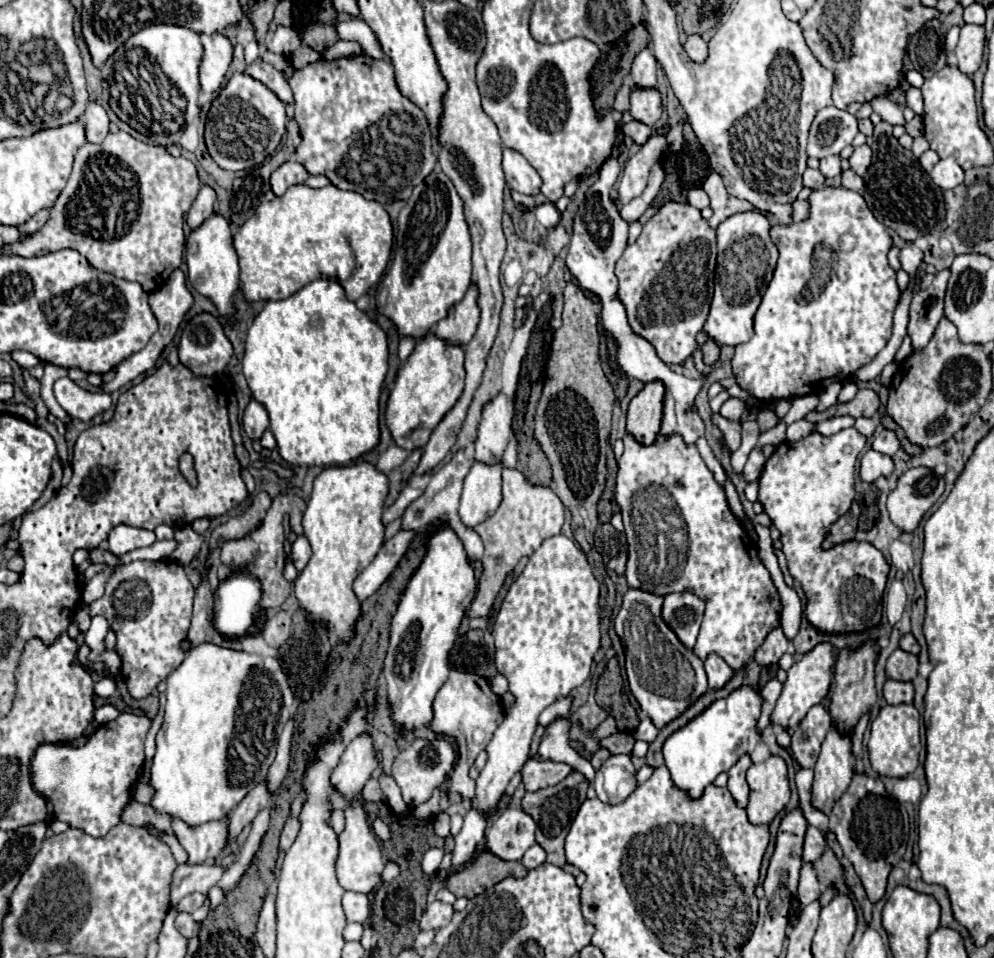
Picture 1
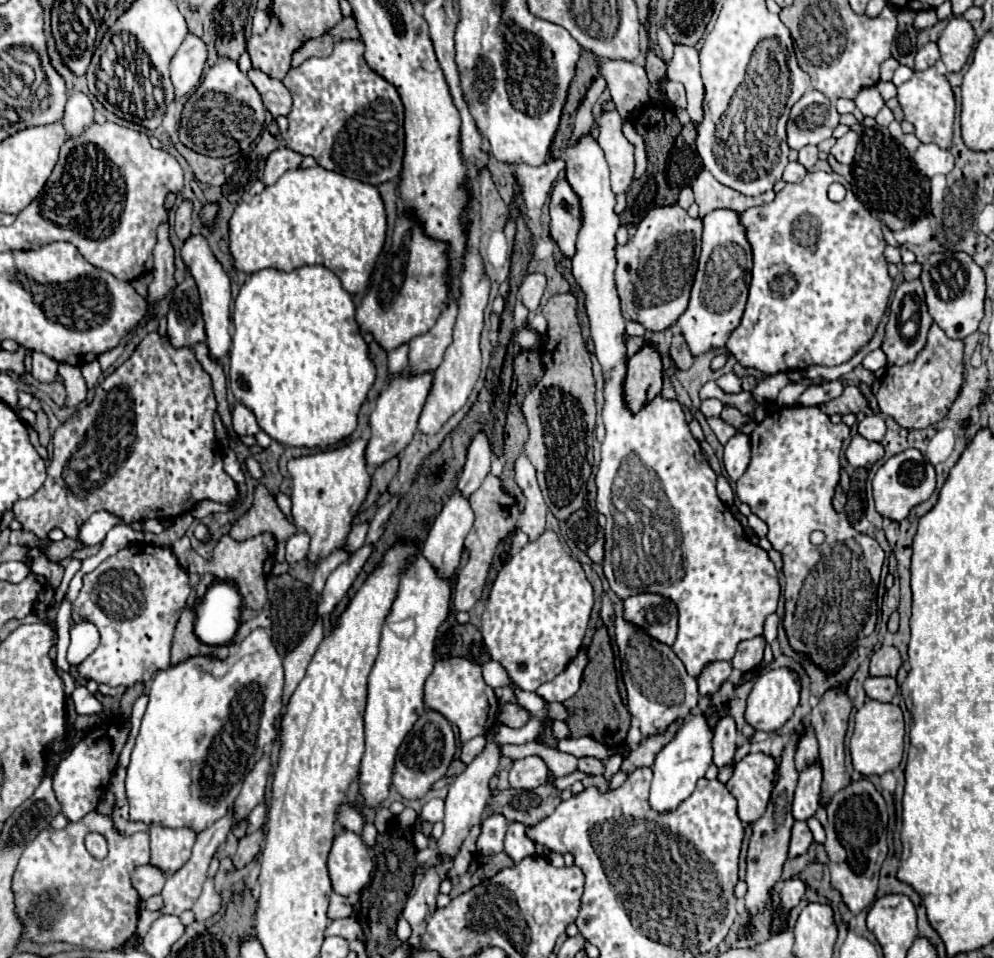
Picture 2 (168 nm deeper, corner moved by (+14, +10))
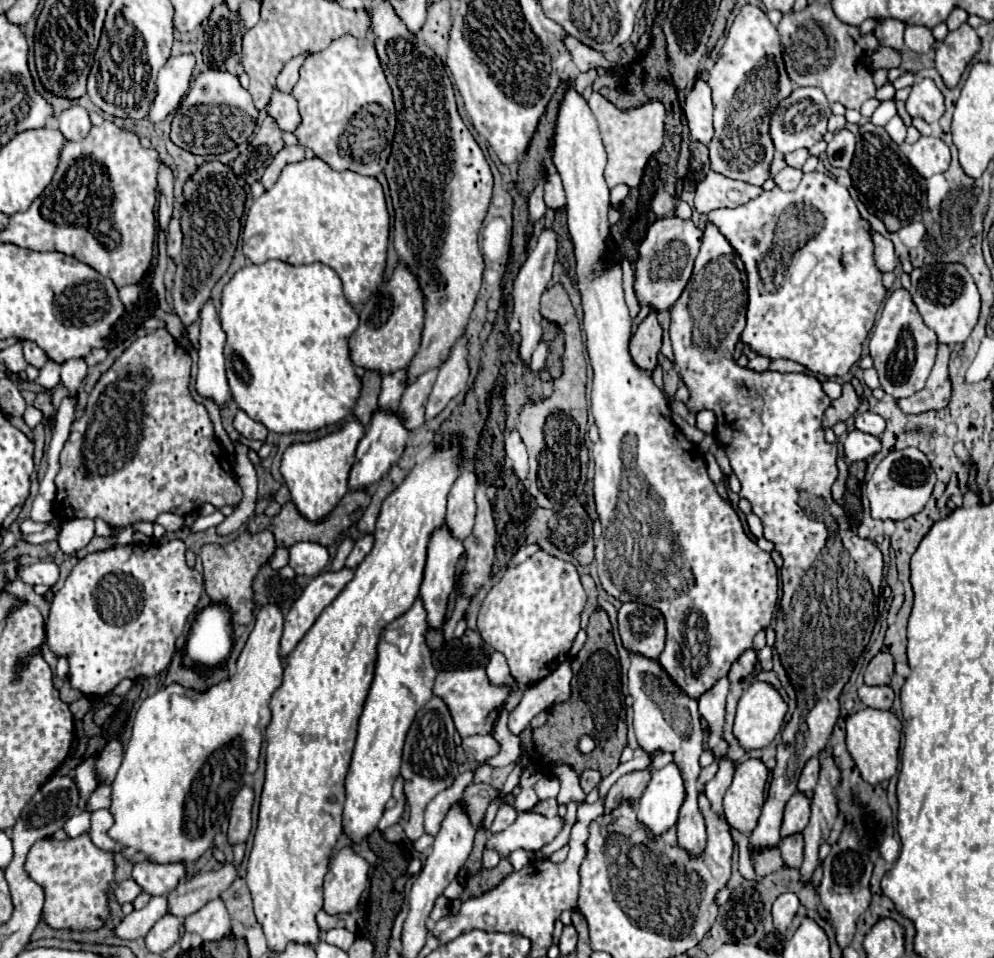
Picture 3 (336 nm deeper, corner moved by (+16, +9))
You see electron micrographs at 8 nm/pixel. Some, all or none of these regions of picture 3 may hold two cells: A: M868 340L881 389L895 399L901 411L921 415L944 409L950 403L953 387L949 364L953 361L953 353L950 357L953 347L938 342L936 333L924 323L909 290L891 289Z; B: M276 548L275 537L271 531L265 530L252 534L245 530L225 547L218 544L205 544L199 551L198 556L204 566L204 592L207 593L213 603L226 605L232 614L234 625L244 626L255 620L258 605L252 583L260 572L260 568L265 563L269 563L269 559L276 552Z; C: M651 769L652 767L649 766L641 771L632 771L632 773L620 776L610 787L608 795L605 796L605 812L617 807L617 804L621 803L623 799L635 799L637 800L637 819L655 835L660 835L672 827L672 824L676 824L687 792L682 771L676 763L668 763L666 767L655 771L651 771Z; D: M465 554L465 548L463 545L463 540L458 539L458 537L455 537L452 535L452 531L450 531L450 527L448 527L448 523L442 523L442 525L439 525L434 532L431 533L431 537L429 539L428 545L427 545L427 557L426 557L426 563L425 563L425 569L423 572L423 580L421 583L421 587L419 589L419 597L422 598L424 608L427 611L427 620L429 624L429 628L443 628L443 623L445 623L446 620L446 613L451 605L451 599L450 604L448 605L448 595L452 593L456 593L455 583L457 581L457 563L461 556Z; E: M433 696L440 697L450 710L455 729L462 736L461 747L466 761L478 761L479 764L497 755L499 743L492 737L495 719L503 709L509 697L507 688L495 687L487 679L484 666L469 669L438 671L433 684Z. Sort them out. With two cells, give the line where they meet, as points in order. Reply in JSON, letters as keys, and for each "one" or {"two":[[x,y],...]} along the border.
{"A":{"two":[[938,342],[934,362],[923,386],[912,394],[895,400]]},"B":"one","C":{"two":[[651,771],[647,785],[639,796],[639,800]]},"D":"one","E":{"two":[[491,734],[471,734],[462,738]]}}

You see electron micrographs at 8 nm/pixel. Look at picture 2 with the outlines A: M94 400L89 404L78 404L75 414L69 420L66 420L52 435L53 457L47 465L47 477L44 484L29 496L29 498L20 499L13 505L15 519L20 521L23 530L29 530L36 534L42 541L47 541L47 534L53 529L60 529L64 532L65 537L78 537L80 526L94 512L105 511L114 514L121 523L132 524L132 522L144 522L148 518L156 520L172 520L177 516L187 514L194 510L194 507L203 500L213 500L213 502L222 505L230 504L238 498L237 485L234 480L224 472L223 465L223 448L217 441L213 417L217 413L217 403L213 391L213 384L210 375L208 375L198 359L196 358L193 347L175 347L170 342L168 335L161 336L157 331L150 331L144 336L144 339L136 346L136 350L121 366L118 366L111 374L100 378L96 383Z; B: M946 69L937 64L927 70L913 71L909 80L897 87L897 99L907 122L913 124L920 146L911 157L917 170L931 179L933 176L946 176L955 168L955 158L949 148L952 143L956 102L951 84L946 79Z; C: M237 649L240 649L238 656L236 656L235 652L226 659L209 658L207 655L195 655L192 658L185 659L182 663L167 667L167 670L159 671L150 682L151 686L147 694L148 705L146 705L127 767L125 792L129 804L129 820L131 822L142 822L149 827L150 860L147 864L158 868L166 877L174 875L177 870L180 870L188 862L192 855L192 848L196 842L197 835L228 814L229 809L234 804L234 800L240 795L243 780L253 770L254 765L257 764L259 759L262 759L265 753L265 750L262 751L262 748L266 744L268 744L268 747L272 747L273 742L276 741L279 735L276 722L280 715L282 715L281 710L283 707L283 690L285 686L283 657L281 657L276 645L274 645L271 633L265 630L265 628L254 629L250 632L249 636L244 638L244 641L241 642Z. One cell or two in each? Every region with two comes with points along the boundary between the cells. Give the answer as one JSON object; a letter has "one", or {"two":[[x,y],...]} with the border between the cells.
{"A":"one","B":{"two":[[920,143],[932,142],[948,149]]},"C":{"two":[[148,826],[156,822],[172,828],[188,827],[196,835]]}}

